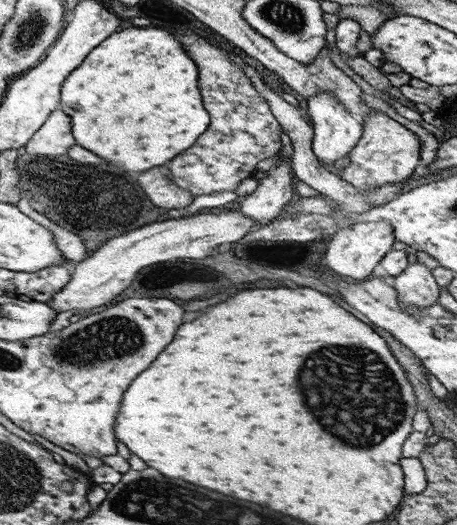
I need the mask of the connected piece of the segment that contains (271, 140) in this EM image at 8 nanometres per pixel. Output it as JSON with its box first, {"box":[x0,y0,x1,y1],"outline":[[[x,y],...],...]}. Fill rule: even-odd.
{"box":[168,36,282,197],"outline":[[[200,36],[194,39],[194,43],[182,44],[182,49],[198,69],[198,91],[202,95],[202,105],[210,115],[210,125],[192,147],[172,159],[170,165],[174,169],[168,165],[168,171],[172,171],[171,177],[178,187],[193,197],[216,191],[234,192],[238,181],[252,177],[258,161],[280,151],[282,128],[264,98],[254,90],[250,78],[246,78],[242,68],[230,60],[226,50]]]}

